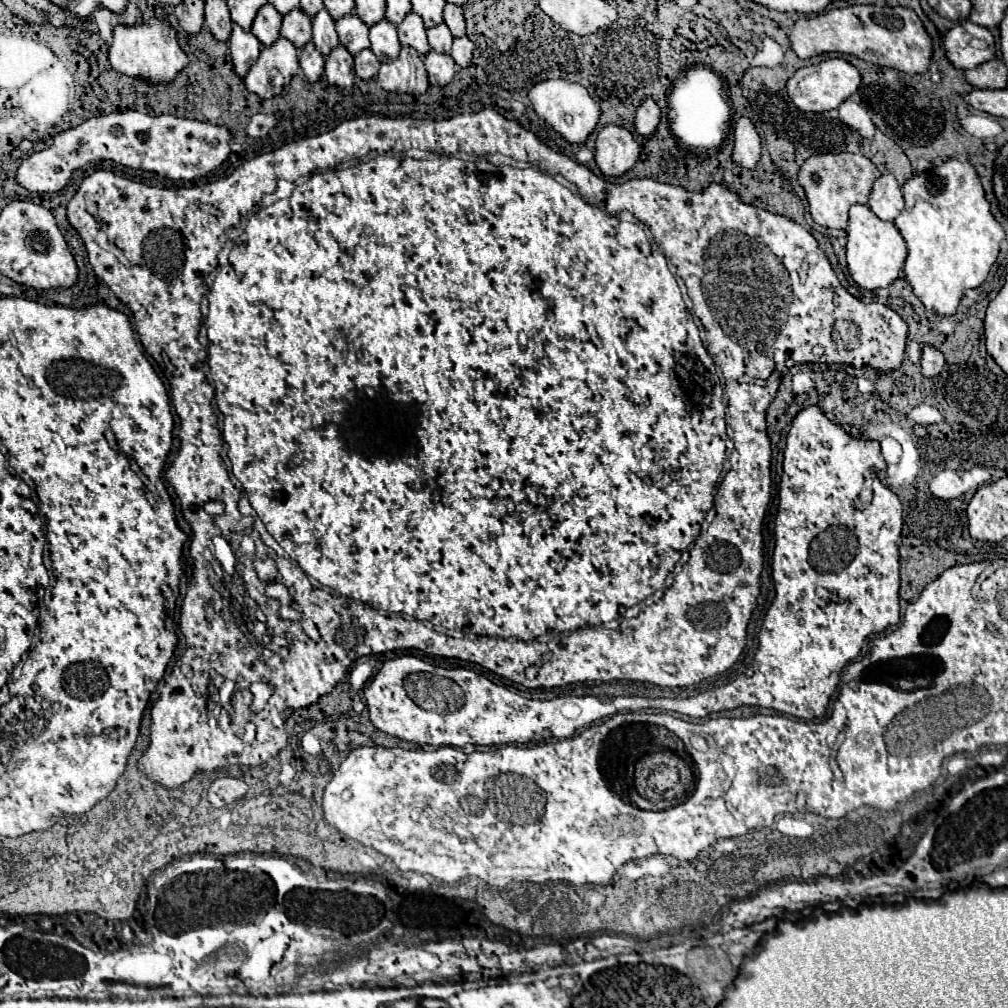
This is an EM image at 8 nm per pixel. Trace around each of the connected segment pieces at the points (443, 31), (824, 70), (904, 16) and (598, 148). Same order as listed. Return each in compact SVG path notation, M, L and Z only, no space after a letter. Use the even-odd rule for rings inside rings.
M445 22L433 26L427 30L427 38L433 50L437 52L451 52L451 44L453 44L453 36L449 32L449 26Z
M831 58L807 68L799 68L787 82L787 92L791 100L801 108L803 112L827 112L837 108L841 102L845 102L853 92L857 92L861 84L859 70L847 62L845 58Z
M847 6L825 10L813 18L801 18L789 34L791 48L799 58L811 58L823 52L853 54L873 64L889 66L907 74L923 74L933 58L933 42L921 18L911 8L889 6Z
M615 124L605 126L595 142L595 162L605 176L625 174L637 162L639 152L641 146L635 142L633 134Z

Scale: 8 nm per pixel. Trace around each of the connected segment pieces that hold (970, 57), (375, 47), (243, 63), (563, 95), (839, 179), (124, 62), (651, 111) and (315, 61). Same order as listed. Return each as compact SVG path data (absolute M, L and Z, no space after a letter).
M973 22L957 24L945 36L943 48L947 58L953 62L955 68L975 68L983 62L995 58L995 38L993 34Z
M383 18L381 22L373 24L369 30L369 38L371 38L371 50L381 62L397 58L401 44L397 38L397 26L393 22Z
M233 24L233 32L231 32L231 38L229 38L229 48L231 48L231 58L233 58L235 72L241 78L245 78L245 72L249 70L253 60L257 60L257 56L259 56L261 42L257 40L257 36L251 30L247 32L239 24Z
M563 78L543 80L543 82L535 84L529 90L529 100L531 100L535 112L543 120L547 120L571 144L585 142L587 136L593 132L593 128L597 126L597 122L601 118L599 102L589 94L589 90L581 84L577 84L577 82L569 82L569 80L563 80Z
M839 152L839 154L821 154L809 158L799 172L799 184L807 192L811 216L817 224L827 228L847 228L849 208L853 204L867 204L873 180L881 172L875 168L871 160L859 154Z
M155 16L149 18L147 24L119 24L113 32L113 44L109 46L109 62L111 66L127 76L141 76L155 84L167 84L175 78L179 70L187 66L187 54L181 50L177 40L177 30L167 22Z
M647 96L641 106L637 108L637 114L635 114L635 128L641 136L651 136L659 124L659 118L661 118L661 110L657 106L657 102Z
M307 42L301 50L299 50L299 64L301 70L305 74L305 78L309 82L319 80L319 76L323 74L323 66L325 66L325 58L323 54L317 50L317 46L313 42Z

